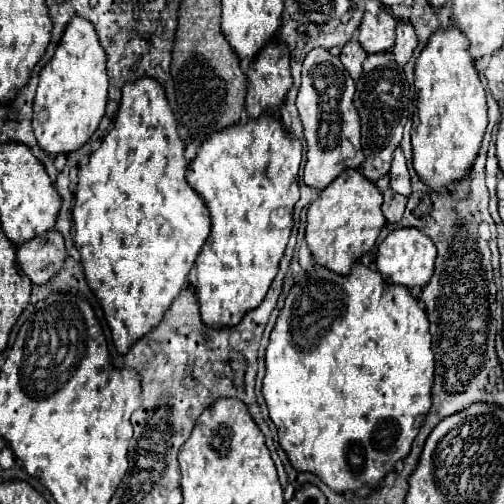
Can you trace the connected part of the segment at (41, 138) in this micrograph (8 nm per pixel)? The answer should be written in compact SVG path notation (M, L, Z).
M72 18L54 58L42 68L34 98L34 136L48 156L70 154L84 146L96 132L108 102L106 54L98 42L96 30L84 18Z

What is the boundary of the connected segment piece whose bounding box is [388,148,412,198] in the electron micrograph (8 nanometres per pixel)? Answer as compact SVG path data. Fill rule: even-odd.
M394 150L394 160L392 160L392 168L390 168L390 188L402 196L410 196L410 174L406 168L406 160L402 150Z

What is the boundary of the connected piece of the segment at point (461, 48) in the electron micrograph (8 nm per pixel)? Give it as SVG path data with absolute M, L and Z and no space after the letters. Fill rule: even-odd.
M456 26L432 34L416 62L414 74L418 122L412 128L412 166L426 186L432 190L448 190L450 184L470 172L488 124L486 92L470 58L466 36ZM434 116L438 116L438 126L430 128Z

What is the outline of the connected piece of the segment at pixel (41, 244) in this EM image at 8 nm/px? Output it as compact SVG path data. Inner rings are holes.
M48 230L46 234L16 248L16 262L32 284L46 284L62 266L66 258L64 238Z

